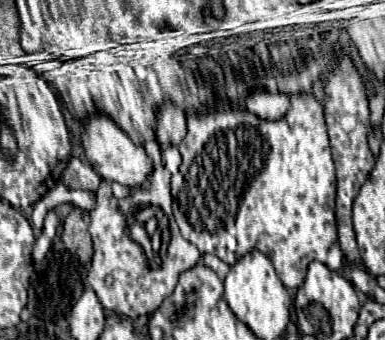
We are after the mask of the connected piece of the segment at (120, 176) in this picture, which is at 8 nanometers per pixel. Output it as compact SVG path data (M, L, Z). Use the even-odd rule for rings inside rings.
M95 114L95 116L91 116L91 120L87 120L85 134L83 134L83 146L85 146L87 162L107 182L111 180L111 182L119 182L127 188L139 188L141 184L145 184L151 178L153 166L151 166L151 158L147 156L145 148L133 144L131 138L109 116Z

